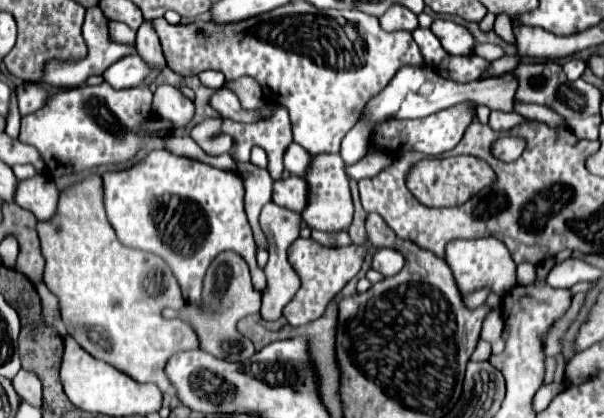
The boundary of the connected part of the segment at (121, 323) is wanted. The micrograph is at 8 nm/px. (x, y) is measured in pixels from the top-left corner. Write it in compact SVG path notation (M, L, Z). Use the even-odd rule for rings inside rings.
M91 175L83 183L63 191L57 215L47 223L39 223L37 231L45 257L43 281L47 289L59 297L61 315L69 335L75 337L75 341L79 341L95 359L111 363L137 383L155 383L161 391L171 389L173 383L169 383L165 373L167 359L179 351L199 349L199 337L191 325L183 323L183 319L163 317L163 309L183 309L185 299L181 295L181 287L163 259L147 251L125 247L117 239L105 213L103 179L99 175Z

